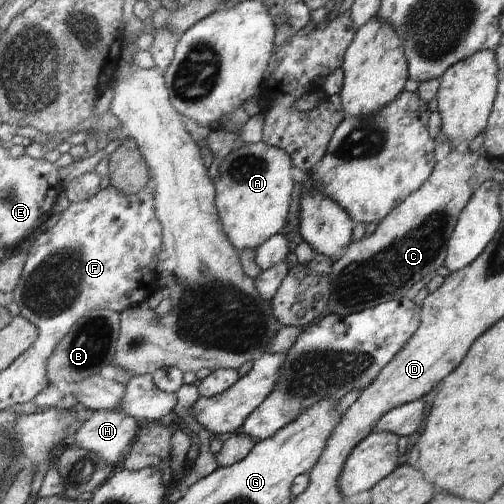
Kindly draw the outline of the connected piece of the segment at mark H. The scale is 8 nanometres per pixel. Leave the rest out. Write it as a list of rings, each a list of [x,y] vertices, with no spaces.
[[[96,411],[75,433],[73,445],[95,451],[107,464],[120,468],[135,440],[137,422],[121,411]]]

